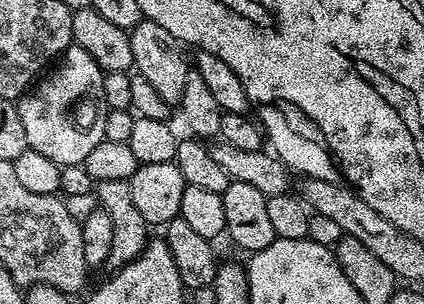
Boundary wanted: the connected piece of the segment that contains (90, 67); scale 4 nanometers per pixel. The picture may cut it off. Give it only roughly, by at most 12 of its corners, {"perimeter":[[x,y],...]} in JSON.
{"perimeter":[[71,45],[19,99],[28,149],[82,164],[105,71]]}

